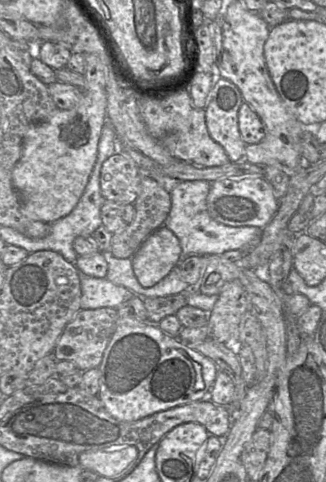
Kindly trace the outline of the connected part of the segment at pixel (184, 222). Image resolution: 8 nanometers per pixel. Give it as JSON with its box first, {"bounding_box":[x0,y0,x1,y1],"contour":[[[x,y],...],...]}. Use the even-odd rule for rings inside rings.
{"bounding_box":[164,180,262,262],"contour":[[[203,180],[179,181],[170,191],[171,209],[164,223],[179,239],[182,253],[179,262],[189,255],[221,255],[226,251],[245,250],[254,246],[262,229],[253,226],[228,226],[211,218],[207,196],[212,182]]]}

